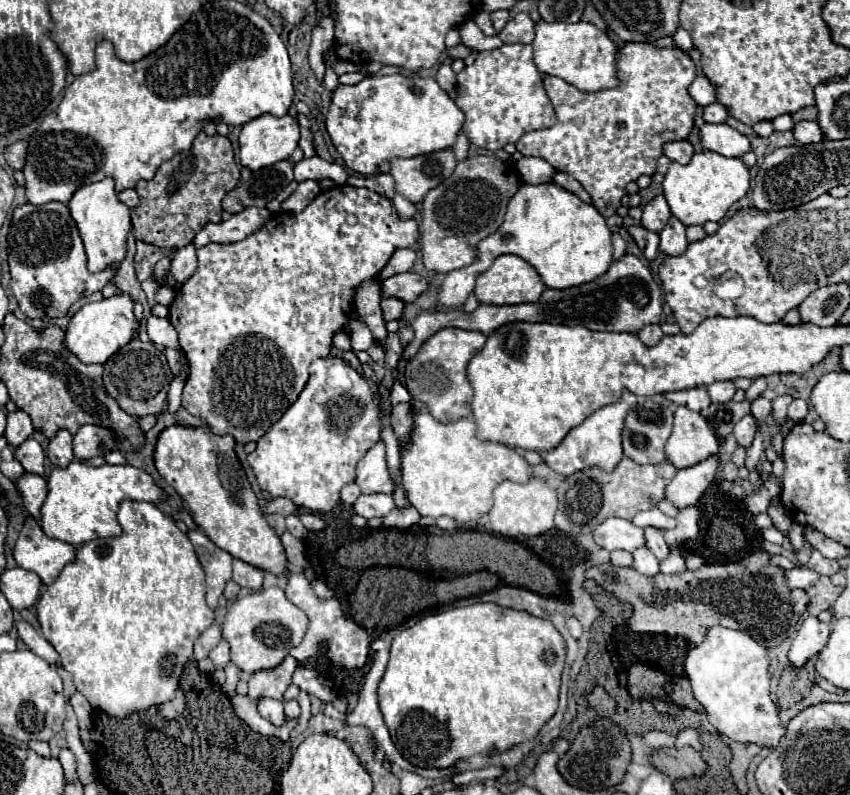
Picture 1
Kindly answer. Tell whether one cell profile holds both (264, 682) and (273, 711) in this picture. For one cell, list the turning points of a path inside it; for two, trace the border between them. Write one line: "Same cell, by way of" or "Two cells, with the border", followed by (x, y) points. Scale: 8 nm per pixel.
Two cells, with the border (256, 705), (257, 702), (260, 700), (260, 697), (271, 697), (275, 700), (284, 701)

